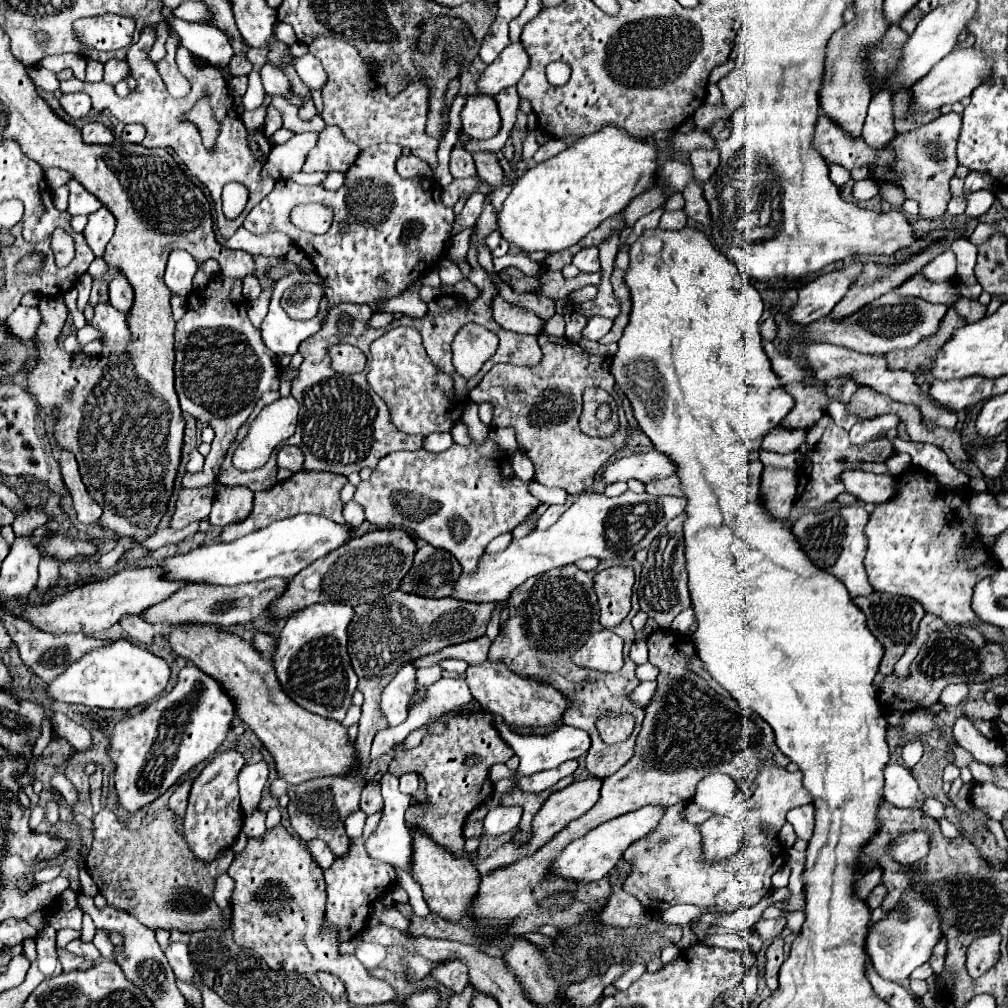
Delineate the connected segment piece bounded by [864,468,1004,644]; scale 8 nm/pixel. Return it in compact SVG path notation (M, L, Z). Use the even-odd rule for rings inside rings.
M912 468L900 474L896 500L878 504L866 524L868 552L864 566L874 590L910 596L924 604L924 610L948 622L976 626L988 642L1002 644L1000 628L980 622L972 608L972 588L982 578L996 572L1000 566L988 550L978 550L968 556L968 548L976 538L974 518L968 510L968 500L962 492L946 492L934 476ZM948 514L952 520L948 522Z

